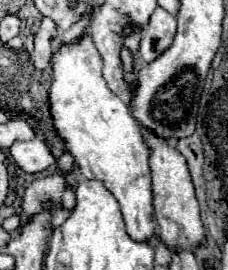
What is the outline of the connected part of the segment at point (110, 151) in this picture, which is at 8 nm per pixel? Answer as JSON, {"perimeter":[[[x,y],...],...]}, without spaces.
{"perimeter":[[[82,37],[72,45],[60,45],[52,55],[52,69],[50,111],[58,135],[76,159],[82,177],[100,179],[112,191],[130,239],[148,243],[156,237],[156,221],[152,219],[152,171],[148,171],[148,143],[144,143],[138,121],[130,115],[128,103],[108,89],[102,77],[102,59],[90,37]]]}

